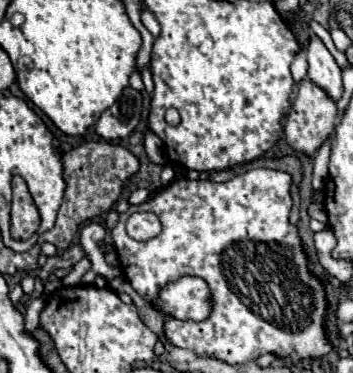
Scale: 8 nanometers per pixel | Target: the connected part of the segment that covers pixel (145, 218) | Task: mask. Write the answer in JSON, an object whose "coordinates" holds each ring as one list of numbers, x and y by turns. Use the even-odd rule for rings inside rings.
{"coordinates":[[135,212,127,220,127,234,135,240,149,240,159,232,161,224,153,212]]}

